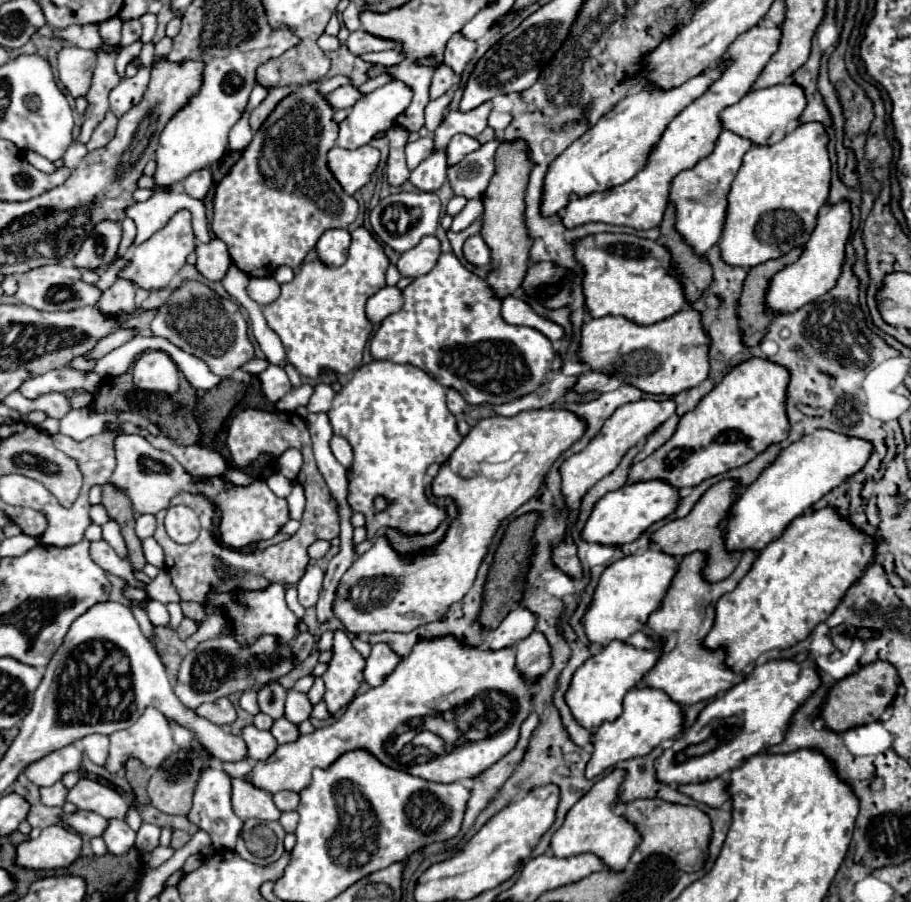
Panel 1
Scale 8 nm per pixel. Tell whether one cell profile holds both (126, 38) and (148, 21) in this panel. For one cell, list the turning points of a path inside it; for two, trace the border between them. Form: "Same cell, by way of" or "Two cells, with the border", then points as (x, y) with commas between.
Two cells, with the border (138, 19), (142, 26), (142, 36), (140, 38)

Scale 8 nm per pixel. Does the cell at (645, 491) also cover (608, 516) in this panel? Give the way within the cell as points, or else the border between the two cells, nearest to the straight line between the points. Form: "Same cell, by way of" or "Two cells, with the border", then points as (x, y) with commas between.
Same cell, by way of (624, 517)

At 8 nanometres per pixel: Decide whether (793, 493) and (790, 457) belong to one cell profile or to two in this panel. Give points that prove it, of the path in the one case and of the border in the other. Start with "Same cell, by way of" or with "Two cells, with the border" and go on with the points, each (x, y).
Same cell, by way of (793, 475)

